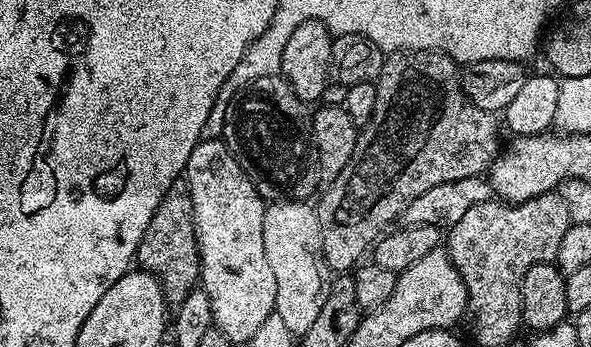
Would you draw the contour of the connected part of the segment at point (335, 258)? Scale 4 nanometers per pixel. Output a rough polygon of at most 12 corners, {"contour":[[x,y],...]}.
{"contour":[[392,51],[317,202],[350,272],[421,193],[482,176],[500,124],[440,51]]}

